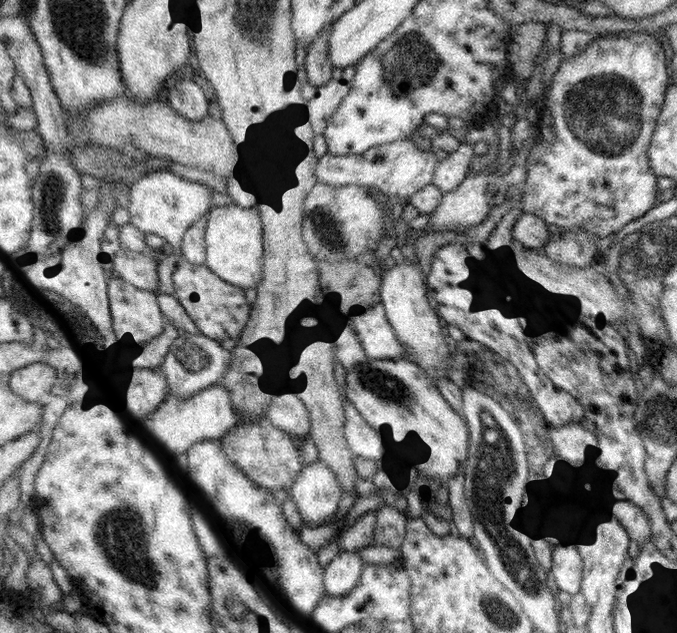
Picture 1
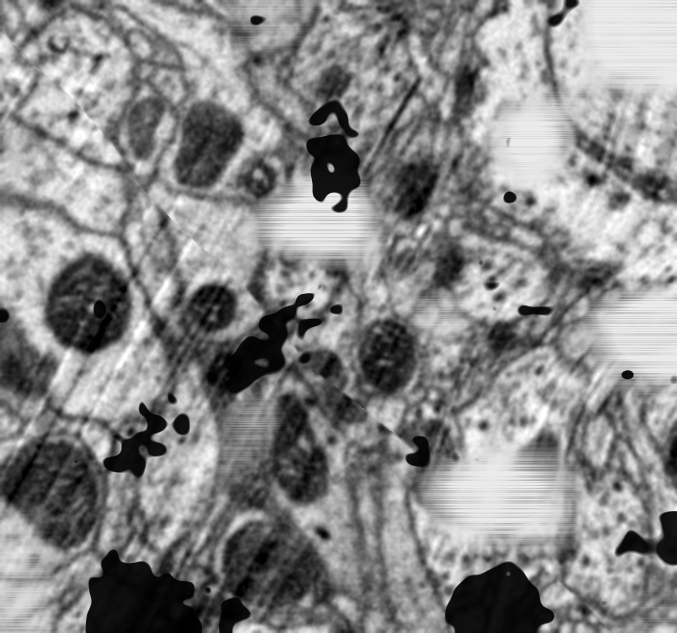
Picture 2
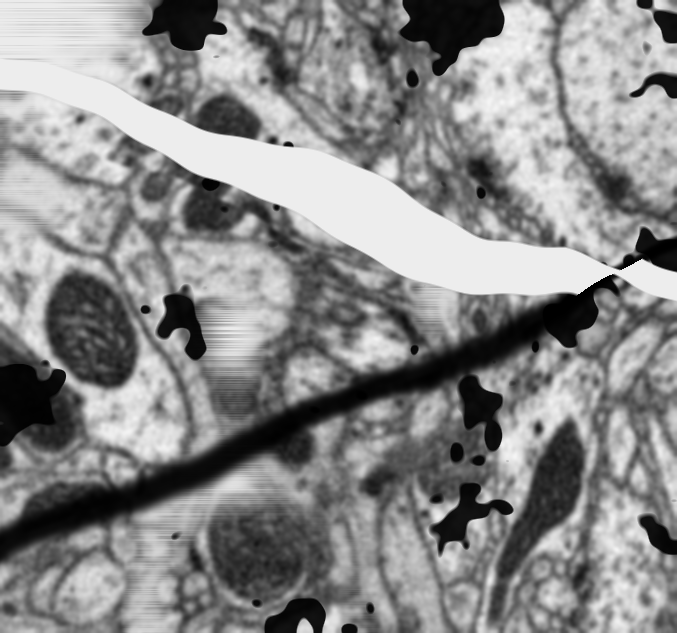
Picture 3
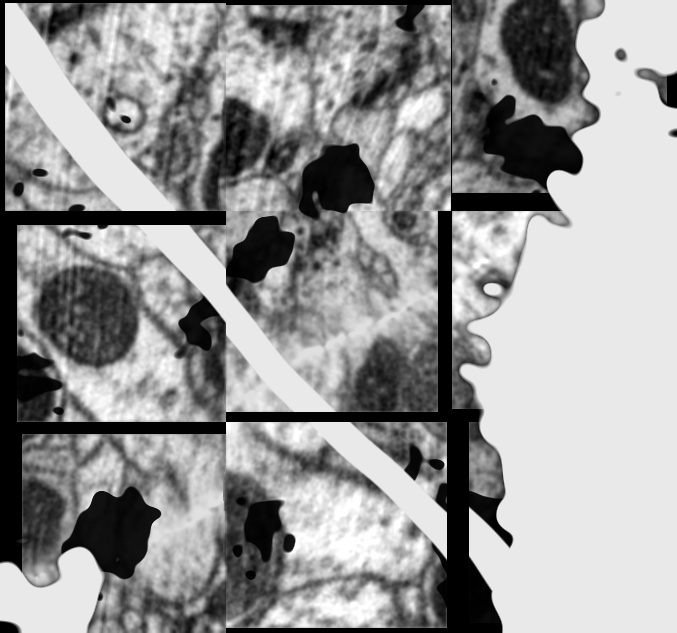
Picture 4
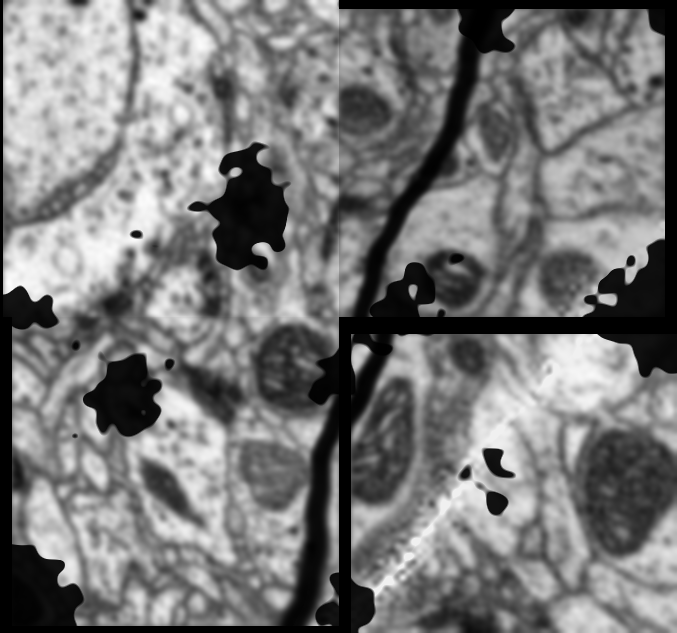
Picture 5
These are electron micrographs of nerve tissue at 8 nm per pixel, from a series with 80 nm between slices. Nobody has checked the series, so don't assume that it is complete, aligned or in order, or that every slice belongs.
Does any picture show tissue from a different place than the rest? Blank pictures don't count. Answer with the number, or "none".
1

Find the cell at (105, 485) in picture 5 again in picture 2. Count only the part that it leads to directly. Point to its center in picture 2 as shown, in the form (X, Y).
(600, 435)

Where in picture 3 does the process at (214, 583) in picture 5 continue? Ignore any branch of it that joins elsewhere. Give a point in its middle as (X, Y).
(562, 596)

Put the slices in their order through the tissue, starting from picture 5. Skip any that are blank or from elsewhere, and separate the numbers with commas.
5, 2, 3, 4

